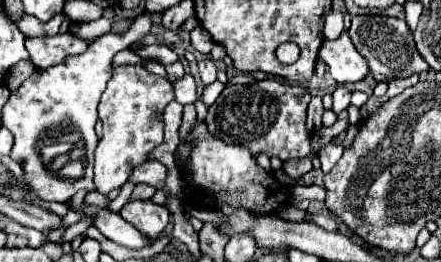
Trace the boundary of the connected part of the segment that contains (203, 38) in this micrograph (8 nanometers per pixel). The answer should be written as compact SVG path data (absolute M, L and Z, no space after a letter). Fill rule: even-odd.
M200 25L190 33L190 41L192 41L192 47L204 55L210 55L210 49L214 45L214 39L210 37L208 31L204 31Z

